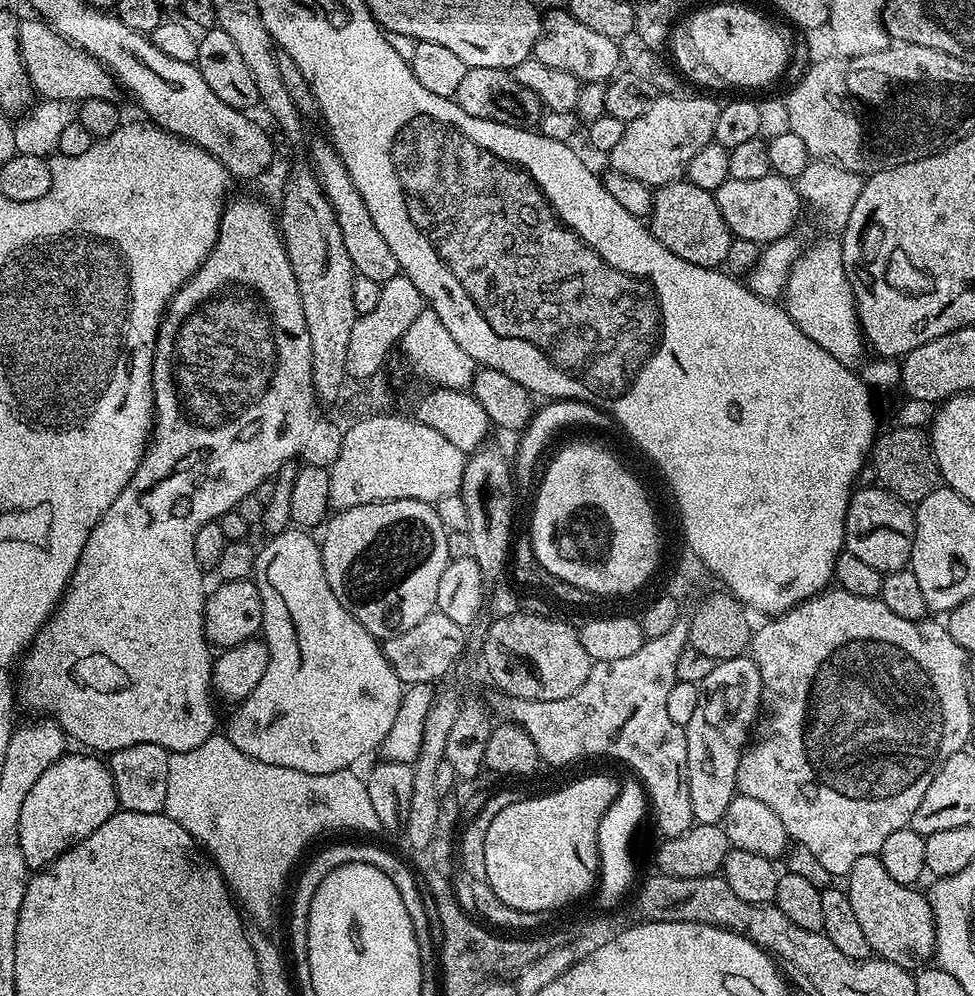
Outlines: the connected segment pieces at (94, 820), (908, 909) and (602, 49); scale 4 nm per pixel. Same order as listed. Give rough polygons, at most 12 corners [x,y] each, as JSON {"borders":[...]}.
{"borders":[[[65,754],[22,802],[29,869],[118,811],[107,763]],[[879,855],[858,858],[851,909],[879,959],[920,970],[936,919],[919,887],[894,882]],[[571,18],[543,21],[532,56],[585,84],[611,81],[619,43]]]}

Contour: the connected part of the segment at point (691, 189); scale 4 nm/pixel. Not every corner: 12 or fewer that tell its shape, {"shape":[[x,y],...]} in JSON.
{"shape":[[653,193],[649,228],[680,258],[721,267],[734,238],[715,195]]}

